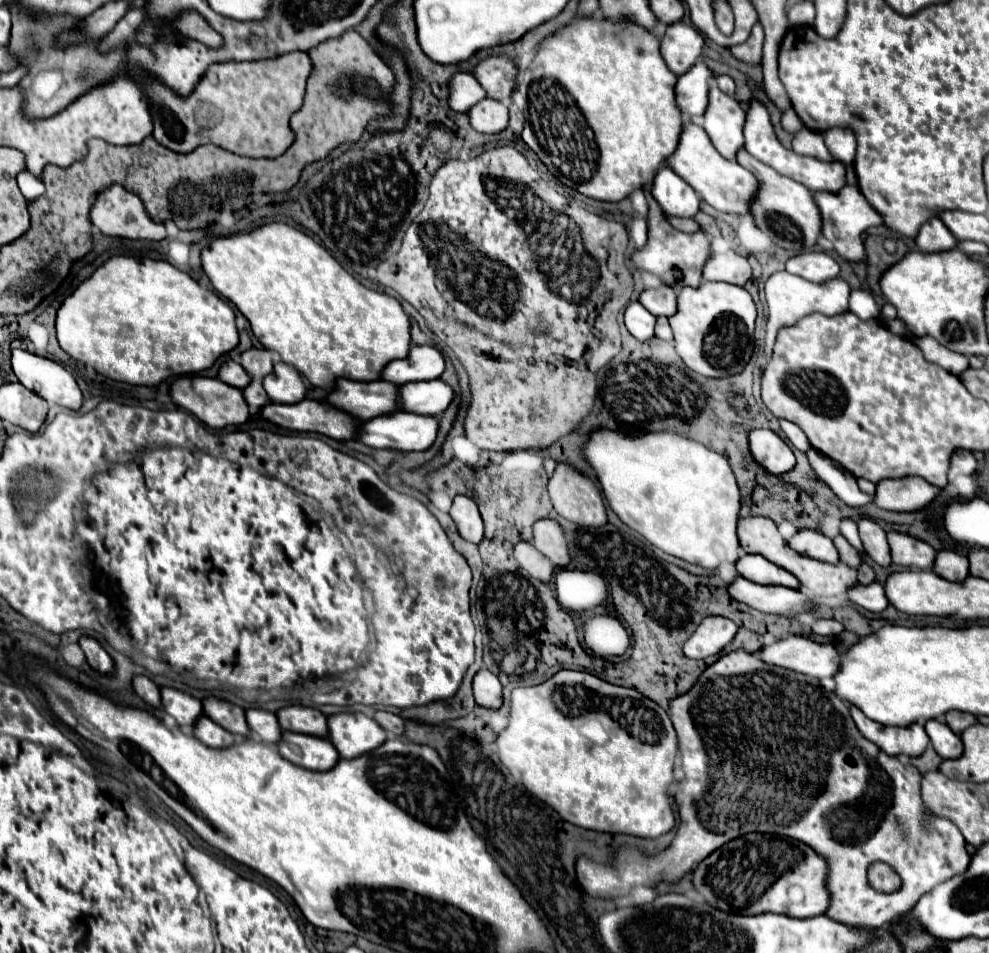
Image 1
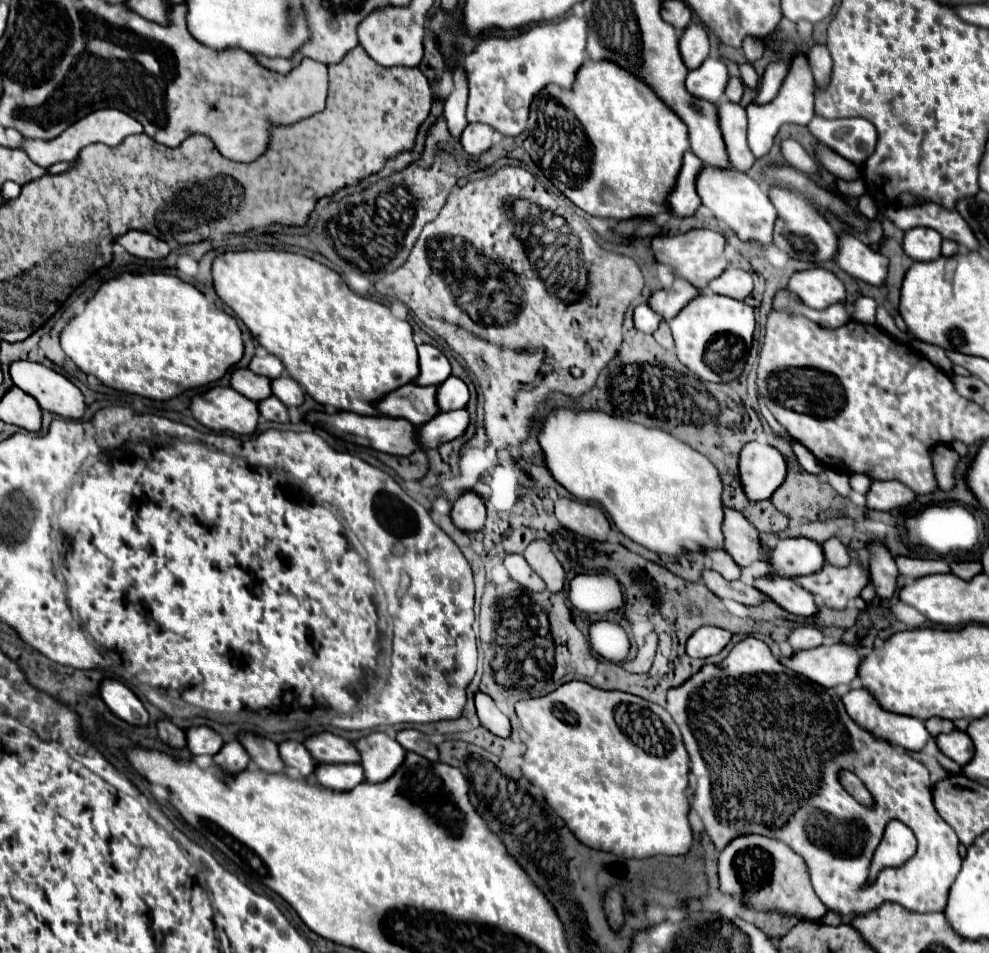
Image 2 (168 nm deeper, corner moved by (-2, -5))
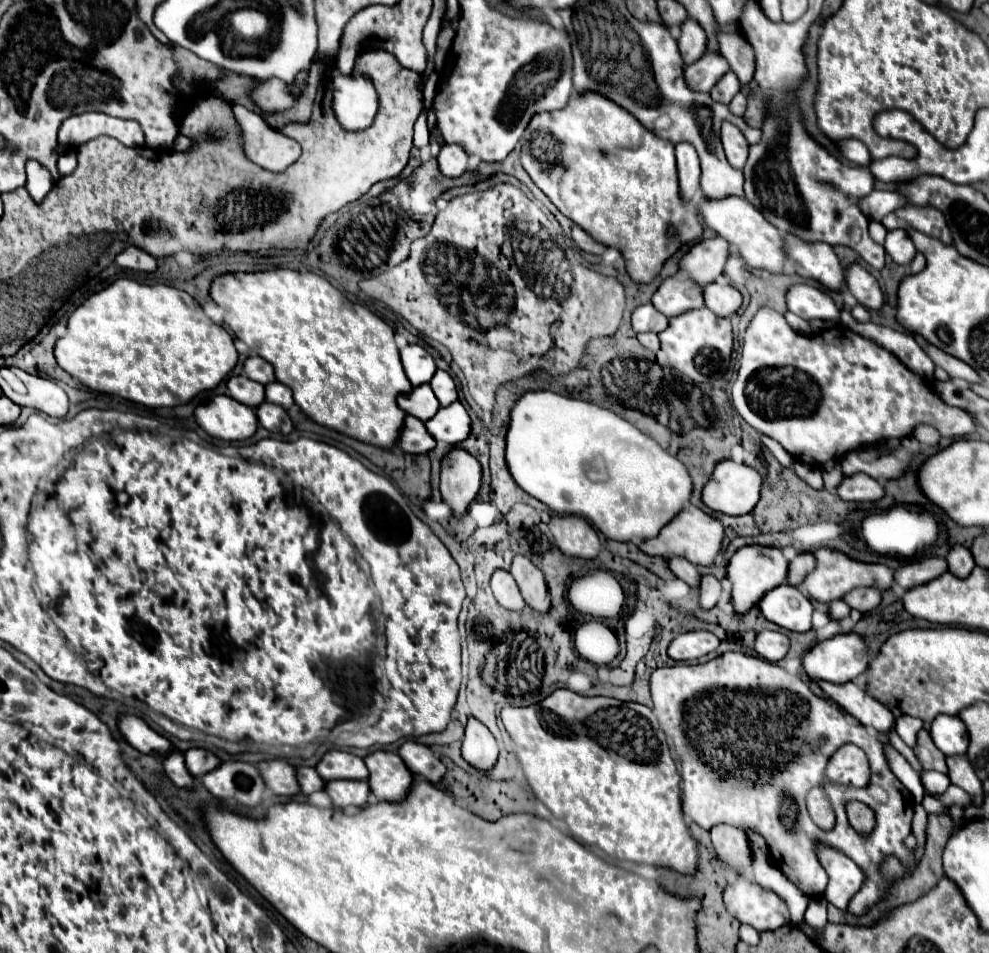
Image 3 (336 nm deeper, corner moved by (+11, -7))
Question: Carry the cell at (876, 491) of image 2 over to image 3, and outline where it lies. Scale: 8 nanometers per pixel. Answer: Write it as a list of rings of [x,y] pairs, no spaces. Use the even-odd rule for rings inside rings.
[[[857,473],[843,479],[841,487],[837,487],[837,495],[843,501],[879,501],[885,495],[885,489],[877,479]]]

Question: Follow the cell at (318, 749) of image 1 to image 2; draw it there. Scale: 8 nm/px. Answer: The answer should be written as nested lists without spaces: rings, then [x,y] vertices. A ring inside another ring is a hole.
[[[318,765],[316,779],[332,791],[352,791],[364,783],[364,769],[360,765]]]

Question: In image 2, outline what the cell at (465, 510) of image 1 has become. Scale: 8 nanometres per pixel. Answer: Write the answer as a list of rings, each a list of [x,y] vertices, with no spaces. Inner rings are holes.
[[[464,491],[452,507],[452,521],[462,531],[480,531],[484,527],[486,507],[478,493]]]

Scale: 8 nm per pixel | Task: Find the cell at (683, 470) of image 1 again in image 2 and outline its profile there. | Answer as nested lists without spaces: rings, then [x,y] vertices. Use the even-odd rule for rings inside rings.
[[[554,407],[538,433],[538,443],[544,453],[544,465],[574,499],[600,505],[614,521],[614,525],[634,543],[664,555],[682,555],[688,549],[700,549],[706,555],[710,569],[718,571],[726,581],[740,577],[740,567],[722,549],[722,479],[716,467],[698,451],[690,449],[670,433],[650,429],[624,421],[622,417],[608,417],[594,409],[574,411],[566,407]]]

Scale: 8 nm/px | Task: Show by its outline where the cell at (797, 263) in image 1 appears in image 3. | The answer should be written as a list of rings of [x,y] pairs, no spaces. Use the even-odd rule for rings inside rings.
[[[797,283],[787,289],[787,307],[803,319],[823,319],[839,323],[839,307],[831,295],[815,285]]]

